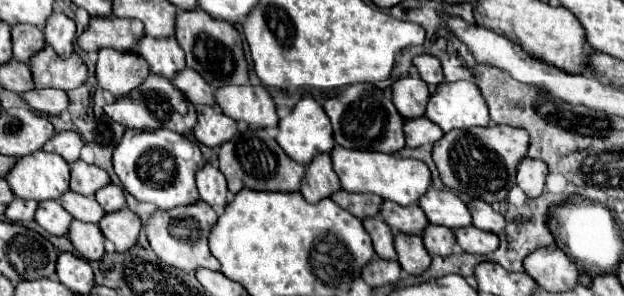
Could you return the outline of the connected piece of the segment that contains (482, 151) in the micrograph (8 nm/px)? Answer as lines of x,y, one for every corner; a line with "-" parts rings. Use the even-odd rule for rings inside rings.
485,126
485,128
467,128
467,130
453,130
441,136
433,144
433,162
439,170
439,176
443,184
459,194
467,194
469,198
481,198
483,202
503,202
515,186
515,168
517,160
521,160
527,154
529,148
529,136
523,128
513,128
513,126

